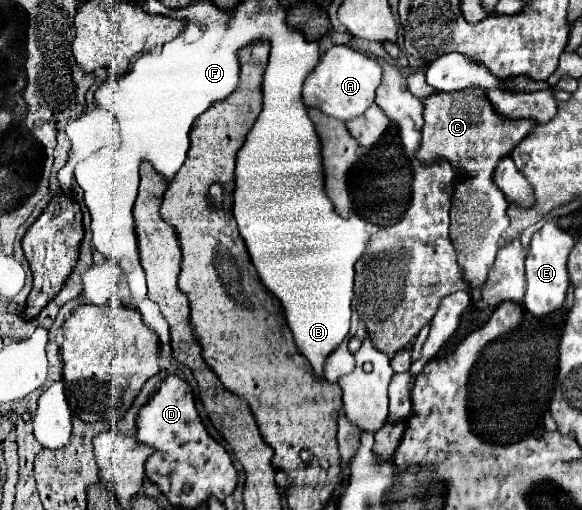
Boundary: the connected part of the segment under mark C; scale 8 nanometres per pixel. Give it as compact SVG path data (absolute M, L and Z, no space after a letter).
M469 88L469 92L439 92L429 96L423 102L423 140L415 152L415 158L423 164L431 166L445 158L455 170L449 238L469 292L487 282L487 272L493 266L501 236L509 228L509 202L493 180L495 168L525 138L529 126L535 124L533 120L509 120L499 116L483 92L481 88Z

